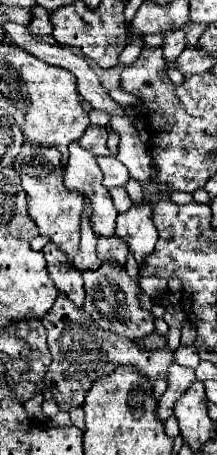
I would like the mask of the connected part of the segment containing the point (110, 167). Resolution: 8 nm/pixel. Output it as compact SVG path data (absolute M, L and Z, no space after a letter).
M99 156L99 158L97 158L97 164L99 164L99 168L101 168L103 174L105 174L105 180L103 180L103 186L105 186L105 188L123 186L123 184L129 180L127 168L125 168L115 156Z

